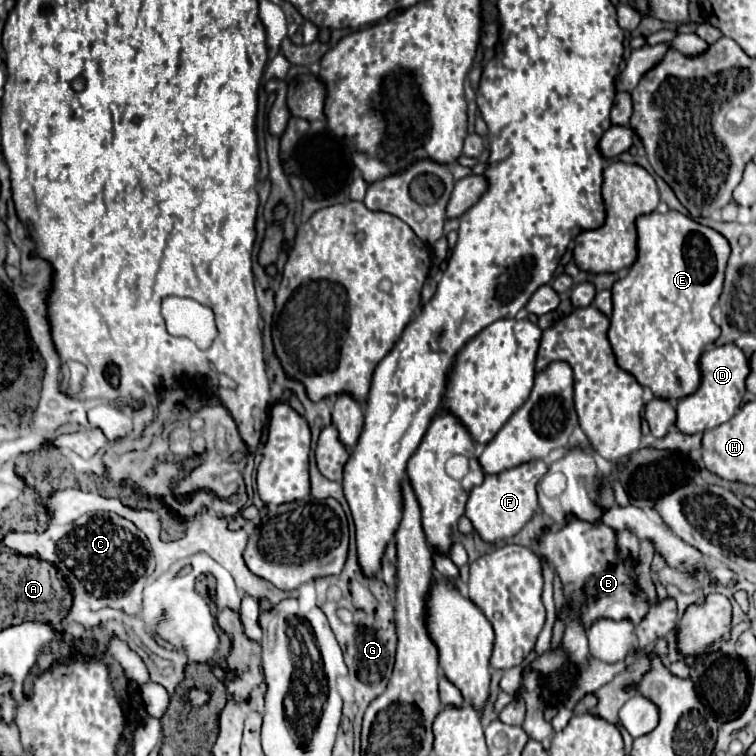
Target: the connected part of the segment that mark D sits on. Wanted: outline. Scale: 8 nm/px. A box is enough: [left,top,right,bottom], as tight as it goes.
[676,343,750,435]

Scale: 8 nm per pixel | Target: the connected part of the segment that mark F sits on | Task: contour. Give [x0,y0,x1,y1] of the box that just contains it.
[466,461,548,543]

